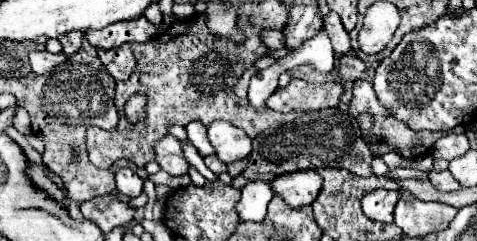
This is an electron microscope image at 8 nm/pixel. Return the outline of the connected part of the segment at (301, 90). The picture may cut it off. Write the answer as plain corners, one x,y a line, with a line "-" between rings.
292,80
286,88
278,88
266,102
266,108
276,112
308,112
308,110
322,110
322,108
336,108
340,102
342,86
338,82
324,82
324,84
308,84
304,80

